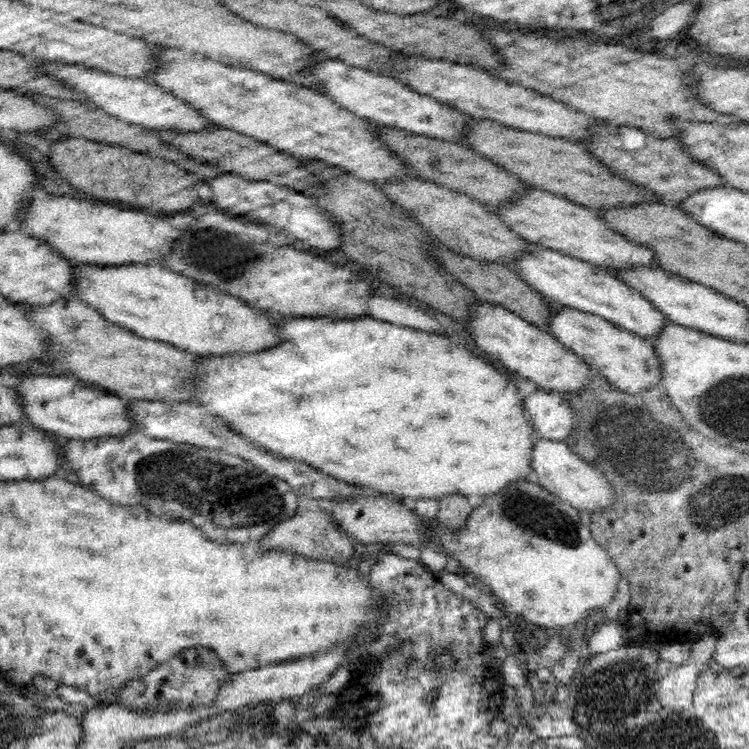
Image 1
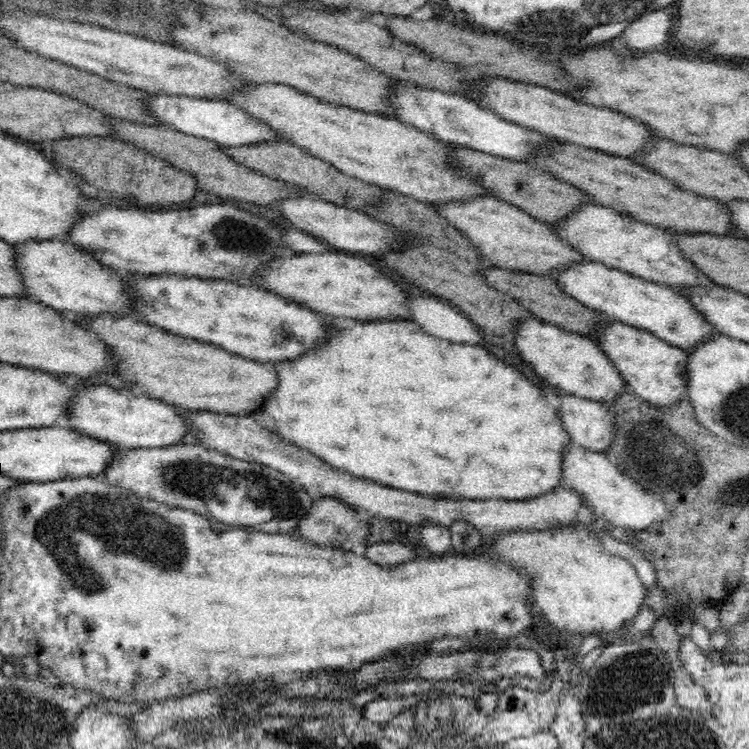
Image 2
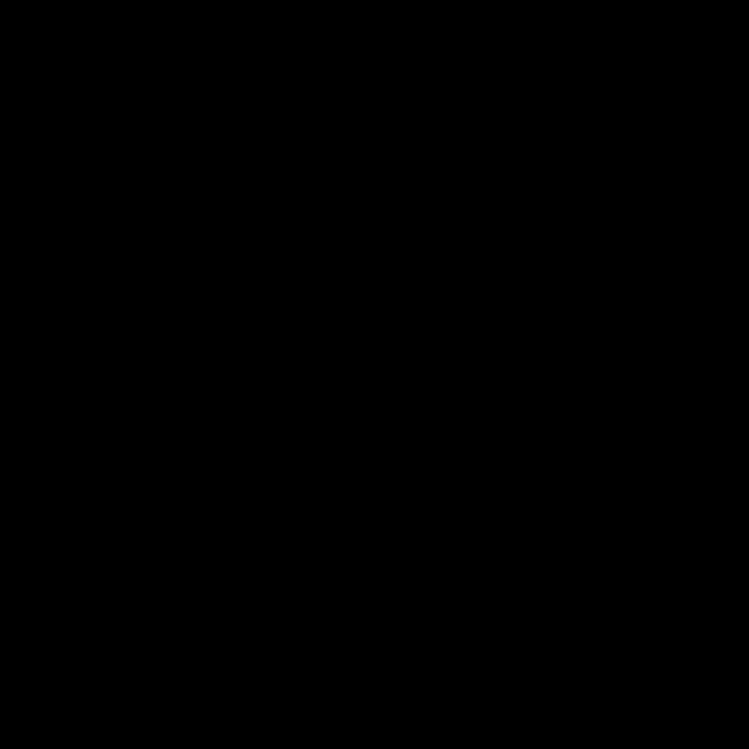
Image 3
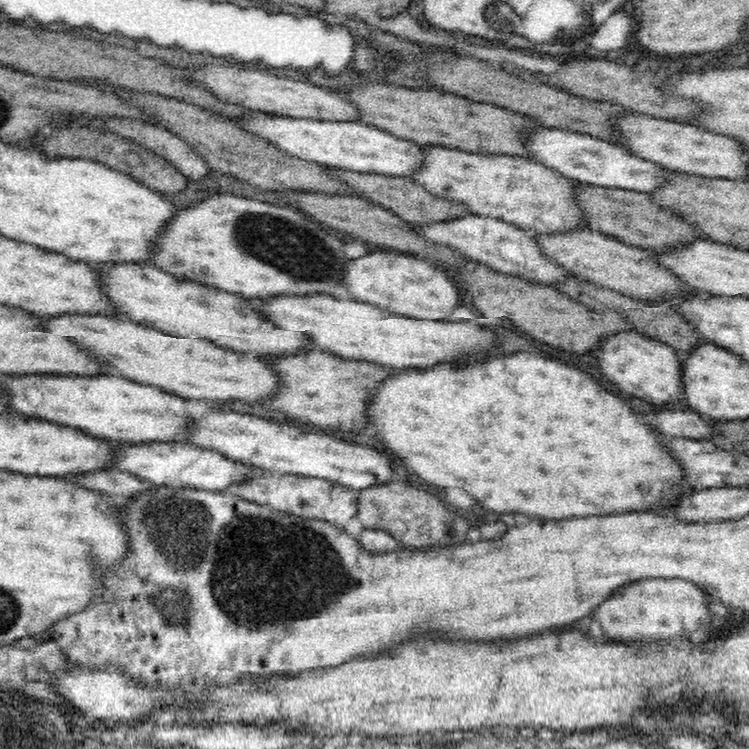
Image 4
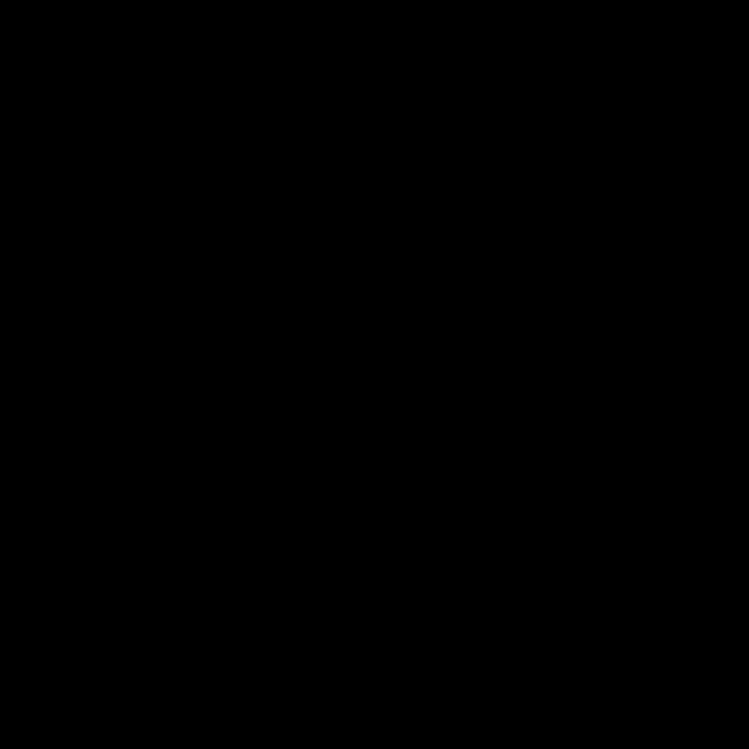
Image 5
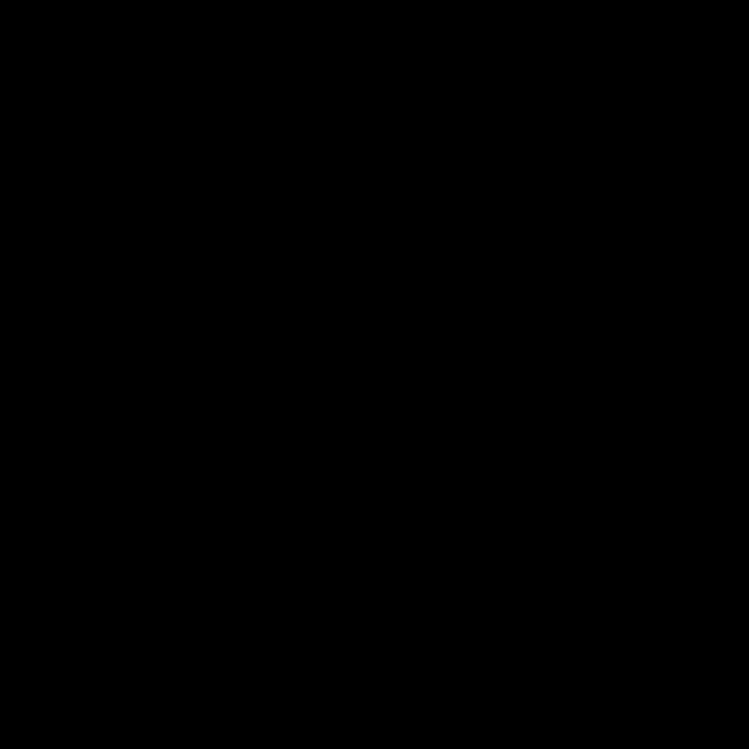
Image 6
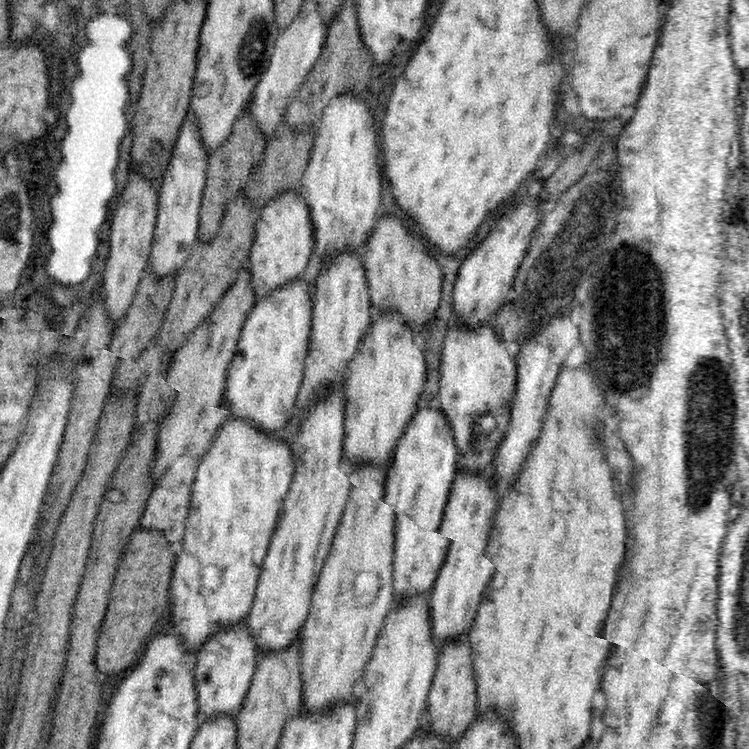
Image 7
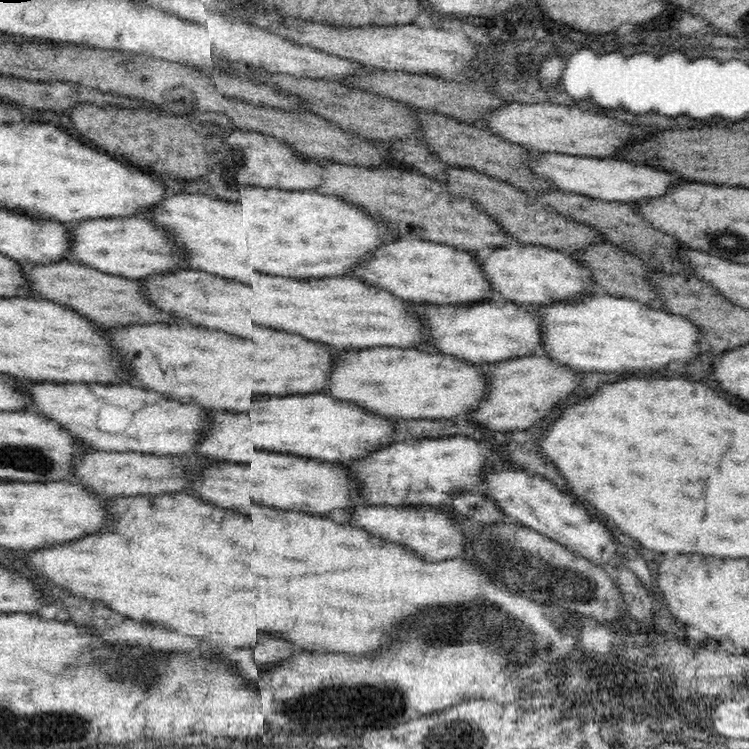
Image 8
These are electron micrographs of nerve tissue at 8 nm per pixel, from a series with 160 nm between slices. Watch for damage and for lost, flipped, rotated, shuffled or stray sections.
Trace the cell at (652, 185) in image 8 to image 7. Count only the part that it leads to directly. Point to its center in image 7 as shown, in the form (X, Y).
(182, 187)

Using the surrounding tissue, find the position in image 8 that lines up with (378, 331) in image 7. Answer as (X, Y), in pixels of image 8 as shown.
(414, 374)

